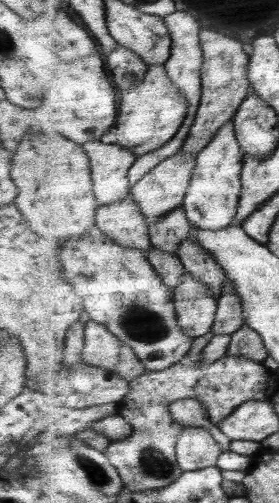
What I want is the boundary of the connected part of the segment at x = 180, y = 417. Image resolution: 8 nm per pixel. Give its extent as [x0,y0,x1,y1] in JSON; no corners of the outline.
[170,398,234,451]

